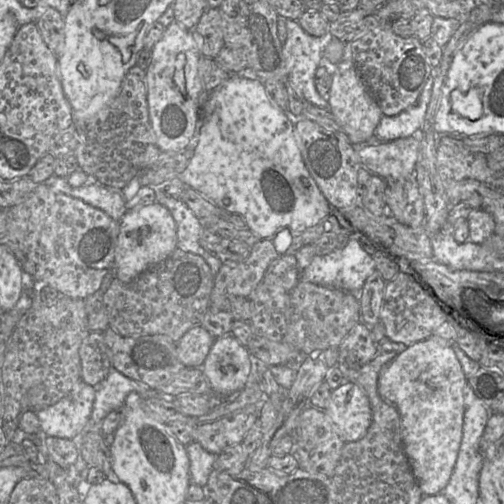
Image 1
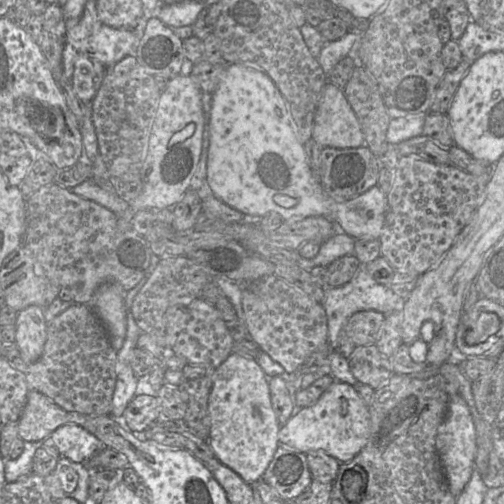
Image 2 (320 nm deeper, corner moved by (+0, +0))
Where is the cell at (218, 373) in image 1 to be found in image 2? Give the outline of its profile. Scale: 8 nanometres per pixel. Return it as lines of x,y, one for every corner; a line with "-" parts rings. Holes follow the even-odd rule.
231,353
215,369
208,398
211,420
208,444
216,458
253,485
263,475
279,446
279,425
272,408
268,377
254,359

